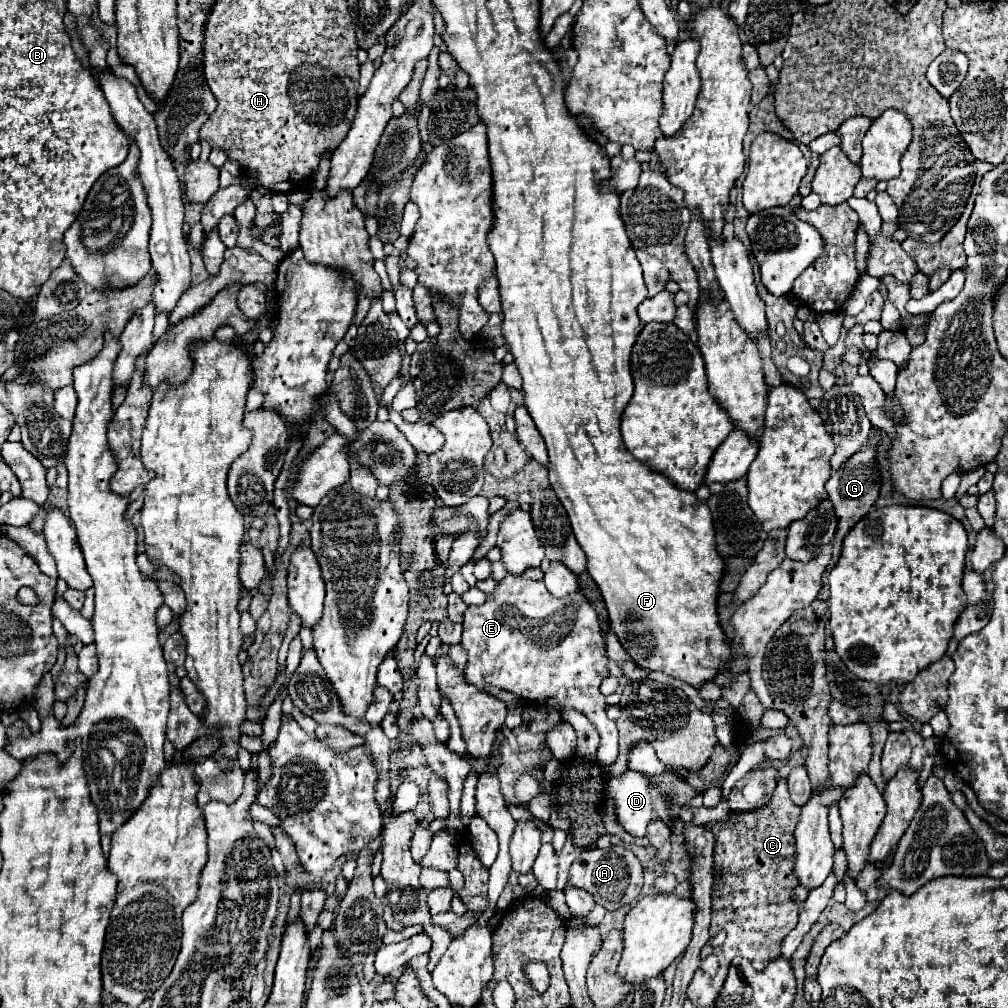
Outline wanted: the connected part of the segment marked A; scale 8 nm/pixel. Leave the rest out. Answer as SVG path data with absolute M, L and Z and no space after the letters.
M612 845L608 849L586 849L572 863L568 873L568 885L588 891L598 905L602 905L608 911L614 911L626 903L632 903L640 895L642 865L638 857L622 845Z

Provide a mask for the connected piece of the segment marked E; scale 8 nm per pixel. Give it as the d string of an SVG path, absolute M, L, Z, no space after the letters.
M506 575L494 593L488 595L486 603L480 607L468 607L464 613L464 633L462 633L462 647L468 653L466 665L466 681L482 689L486 683L512 691L522 701L542 703L556 709L572 707L584 713L590 723L600 733L600 749L598 761L602 765L612 765L618 755L618 729L606 717L604 695L600 693L600 683L608 677L606 657L604 657L604 635L598 625L596 611L586 601L586 597L576 591L568 597L554 597L544 581L528 581L518 575Z

